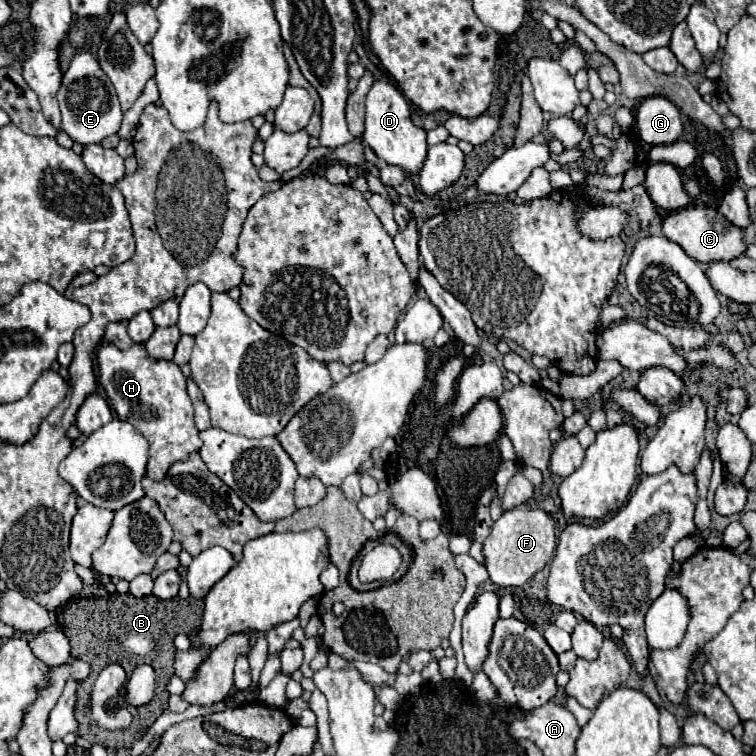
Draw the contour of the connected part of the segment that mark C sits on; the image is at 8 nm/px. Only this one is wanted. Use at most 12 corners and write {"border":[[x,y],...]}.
{"border":[[715,208],[669,214],[663,234],[697,262],[745,254],[743,228]]}

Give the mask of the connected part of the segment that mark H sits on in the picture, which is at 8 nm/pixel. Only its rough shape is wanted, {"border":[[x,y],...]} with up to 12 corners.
{"border":[[143,344],[97,350],[117,416],[149,442],[149,478],[201,450],[185,376]]}

